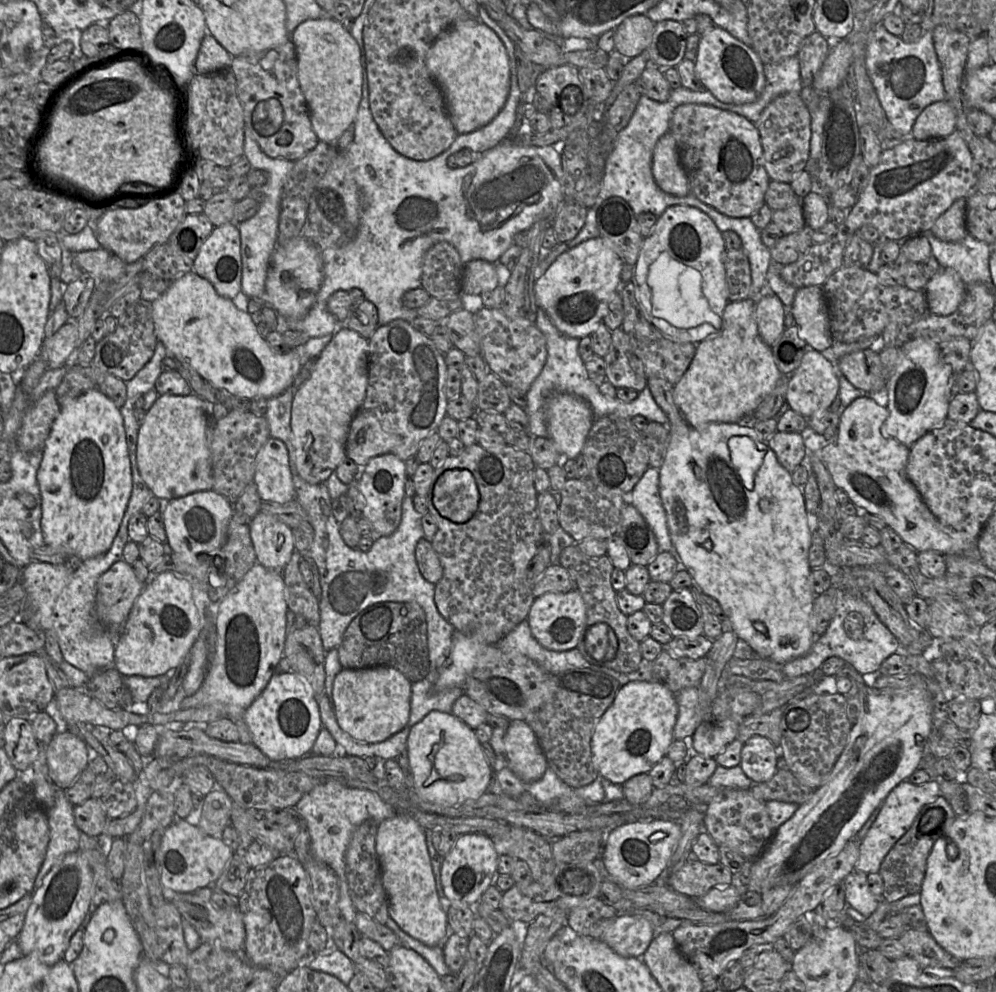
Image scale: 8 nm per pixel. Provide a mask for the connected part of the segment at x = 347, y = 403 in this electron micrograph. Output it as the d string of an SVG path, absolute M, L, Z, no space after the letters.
M342 327L317 358L310 377L294 395L291 411L291 431L295 450L295 465L301 478L310 484L324 483L346 457L350 424L361 408L368 382L368 340L347 327Z

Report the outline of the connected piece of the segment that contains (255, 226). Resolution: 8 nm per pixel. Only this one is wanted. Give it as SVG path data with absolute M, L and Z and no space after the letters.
M244 124L243 155L248 159L251 168L262 169L267 172L267 182L265 184L264 199L261 202L258 211L252 217L237 225L240 232L240 241L241 241L241 258L242 258L241 292L243 292L248 297L262 297L265 293L265 281L267 277L268 268L270 265L270 260L276 249L276 246L278 245L278 226L279 226L280 205L281 205L283 187L289 172L292 170L294 166L295 161L283 158L272 158L266 155L261 150L257 142L250 136L249 132L245 130L245 124Z

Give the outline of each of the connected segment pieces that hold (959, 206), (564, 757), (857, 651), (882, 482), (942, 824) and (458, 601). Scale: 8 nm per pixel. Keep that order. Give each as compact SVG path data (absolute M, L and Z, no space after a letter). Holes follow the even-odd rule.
M966 199L955 201L935 221L930 230L934 236L945 242L961 241L967 234Z
M591 667L566 669L556 678L556 691L551 700L546 701L530 713L525 721L532 728L547 759L548 767L567 785L576 789L592 783L599 775L592 762L591 740L597 723L613 703L620 683L611 674Z
M833 586L824 593L832 598L836 608L835 614L824 634L815 638L811 649L806 654L783 665L785 677L795 678L815 673L831 656L838 656L845 660L861 673L864 679L877 675L882 662L893 653L901 651L899 641L860 595L854 595Z
M863 393L853 400L839 417L837 439L814 454L826 465L837 488L843 489L857 508L882 518L917 553L932 550L942 555L958 554L979 558L977 540L968 540L966 532L945 526L930 512L906 474L909 448L883 434L887 407Z
M942 795L920 809L907 832L890 849L880 865L879 873L883 880L883 901L893 903L907 895L920 892L928 855L936 840L946 832L955 818L956 815L951 805Z
M477 443L465 447L458 456L448 456L443 464L434 469L426 501L433 516L437 532L432 539L443 568L442 578L435 584L435 603L439 613L455 630L469 633L487 645L496 645L519 623L528 617L534 602L533 587L527 578L527 567L540 546L546 542L546 535L539 517L534 485L535 464L528 451L512 446L496 446L485 449ZM450 469L469 470L476 481L480 502L478 509L466 523L453 523L442 517L433 504L434 487L438 478Z

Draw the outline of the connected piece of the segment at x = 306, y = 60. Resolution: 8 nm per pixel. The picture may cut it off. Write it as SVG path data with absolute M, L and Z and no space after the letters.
M331 17L309 19L290 35L297 60L297 75L312 128L319 141L335 144L355 120L362 96L359 47L340 21Z

